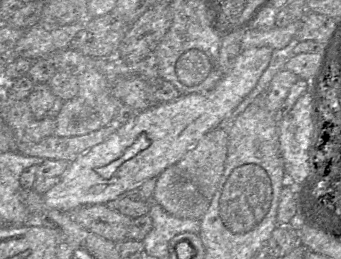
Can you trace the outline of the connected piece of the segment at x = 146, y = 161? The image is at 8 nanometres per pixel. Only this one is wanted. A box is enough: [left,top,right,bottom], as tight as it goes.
[42,47,272,213]

